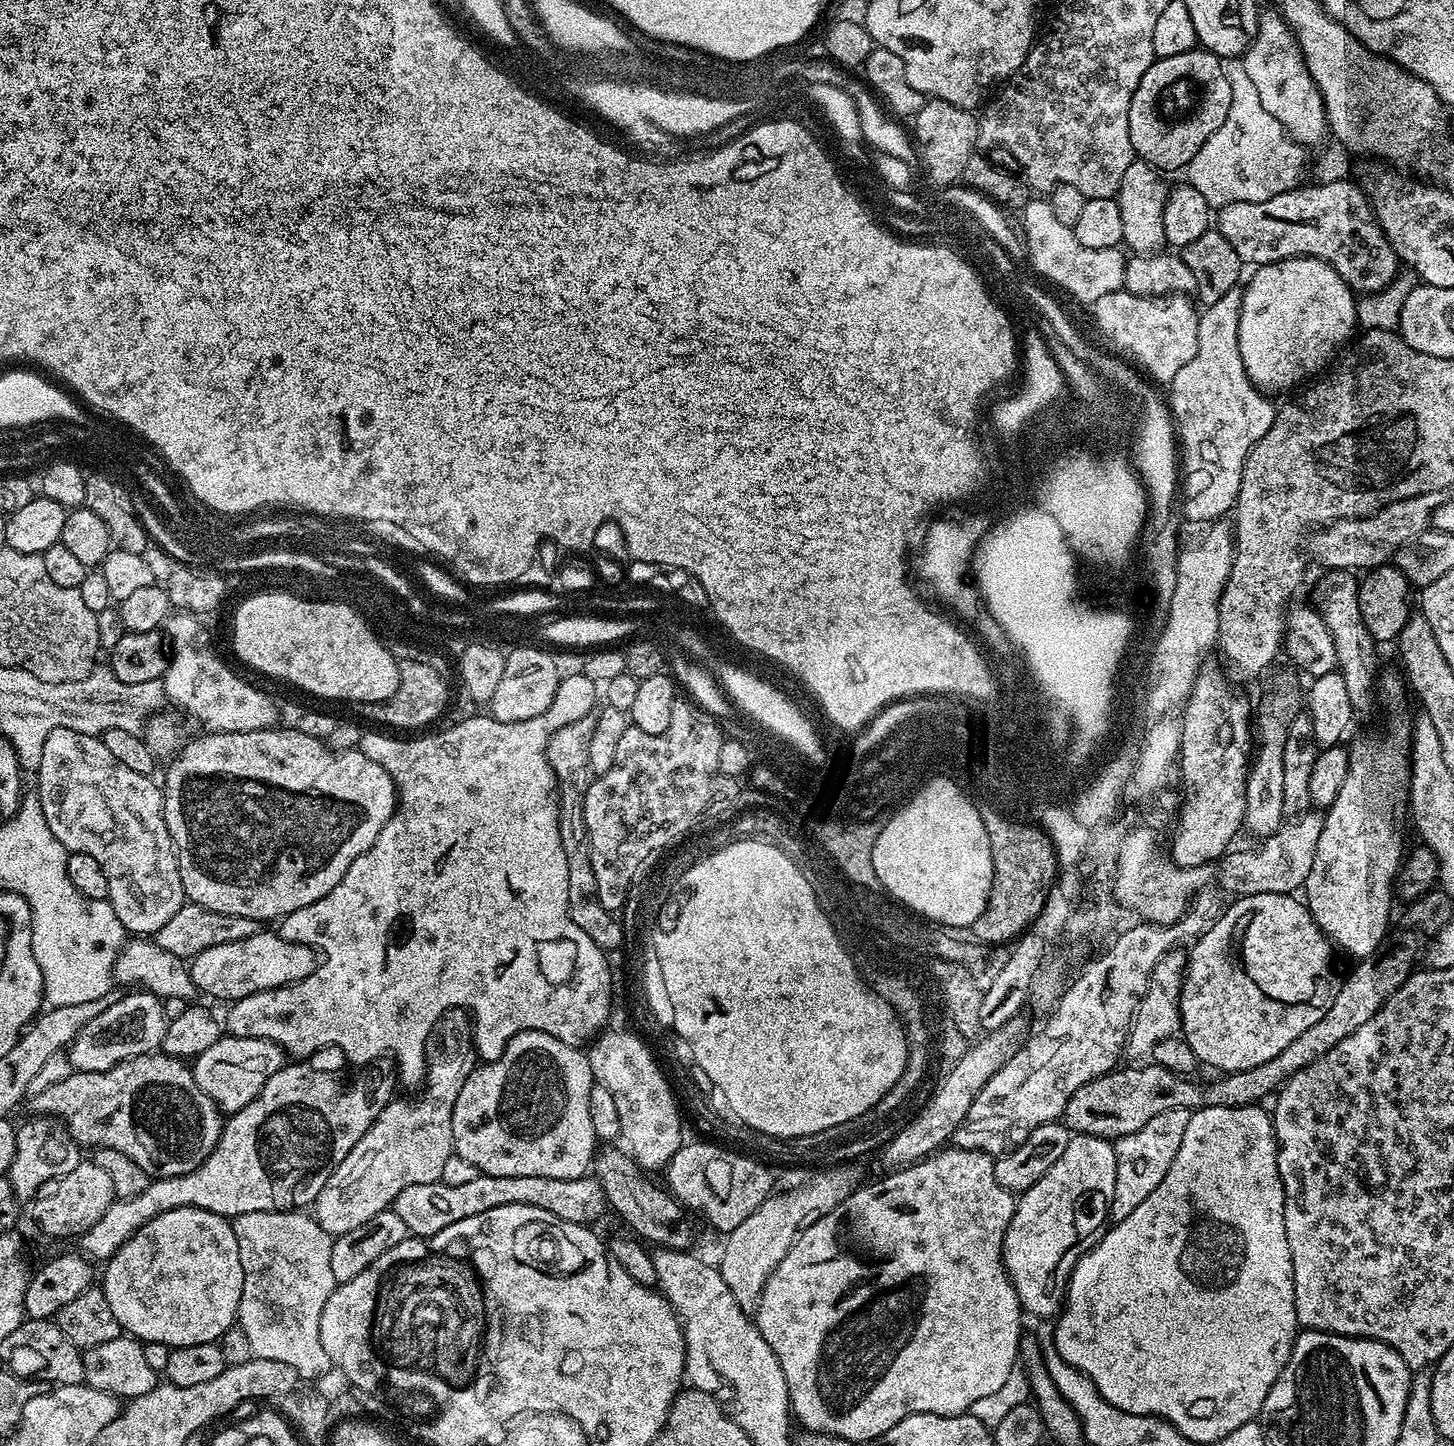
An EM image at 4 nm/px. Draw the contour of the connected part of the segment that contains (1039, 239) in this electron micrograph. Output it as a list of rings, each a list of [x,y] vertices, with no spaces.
[[[1044,198],[1029,199],[1022,216],[1022,236],[1024,232],[1028,260],[1038,275],[1045,276],[1050,283],[1057,284],[1062,291],[1069,292],[1085,306],[1096,304],[1102,294],[1114,294],[1123,289],[1126,256],[1120,248],[1090,250],[1082,246],[1082,242],[1078,242],[1072,233],[1072,225],[1058,222],[1058,218],[1054,218],[1054,210]]]

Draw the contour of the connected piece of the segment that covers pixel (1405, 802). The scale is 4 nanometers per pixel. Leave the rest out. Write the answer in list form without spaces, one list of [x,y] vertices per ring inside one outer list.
[[[1396,716],[1389,722],[1388,733],[1381,740],[1375,740],[1374,737],[1368,736],[1365,740],[1356,740],[1353,744],[1350,744],[1346,782],[1342,782],[1342,790],[1338,790],[1338,798],[1334,798],[1334,802],[1323,813],[1324,826],[1318,837],[1313,869],[1310,870],[1310,874],[1306,877],[1302,887],[1303,899],[1307,903],[1314,922],[1318,922],[1320,929],[1328,935],[1328,939],[1332,941],[1339,951],[1341,948],[1342,951],[1356,956],[1355,958],[1363,958],[1370,955],[1377,946],[1384,943],[1389,935],[1388,915],[1392,912],[1392,904],[1394,905],[1394,881],[1397,872],[1400,870],[1402,859],[1406,854],[1406,847],[1404,848],[1404,820],[1406,824],[1406,813],[1409,811],[1409,737],[1409,721],[1404,721],[1402,717]]]

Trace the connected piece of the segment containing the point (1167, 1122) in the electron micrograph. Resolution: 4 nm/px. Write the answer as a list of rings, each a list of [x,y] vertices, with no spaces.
[[[1186,1108],[1166,1110],[1166,1114],[1158,1114],[1150,1118],[1142,1130],[1134,1130],[1134,1134],[1126,1134],[1115,1141],[1116,1177],[1114,1178],[1114,1198],[1108,1208],[1108,1215],[1113,1221],[1130,1218],[1130,1214],[1154,1190],[1158,1190],[1158,1182],[1166,1178],[1166,1170],[1170,1170],[1170,1162],[1178,1155],[1178,1146],[1182,1146],[1182,1134],[1186,1134],[1186,1125],[1190,1123],[1192,1112]]]

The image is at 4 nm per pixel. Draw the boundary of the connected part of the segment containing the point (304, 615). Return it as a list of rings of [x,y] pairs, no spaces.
[[[261,596],[259,599],[250,600],[246,606],[246,610],[241,610],[240,617],[231,617],[232,628],[232,648],[236,651],[236,656],[244,664],[249,664],[256,672],[265,672],[268,676],[277,676],[280,680],[289,680],[292,684],[297,684],[300,688],[305,688],[308,692],[313,692],[316,696],[325,696],[328,700],[361,700],[364,704],[372,704],[371,706],[379,706],[385,700],[390,698],[390,694],[394,694],[394,690],[398,690],[399,670],[393,667],[394,657],[387,647],[380,647],[375,640],[369,636],[367,628],[360,620],[356,619],[353,612],[349,612],[348,608],[337,607],[336,604],[311,604],[308,600],[302,598],[289,598],[289,596]]]

